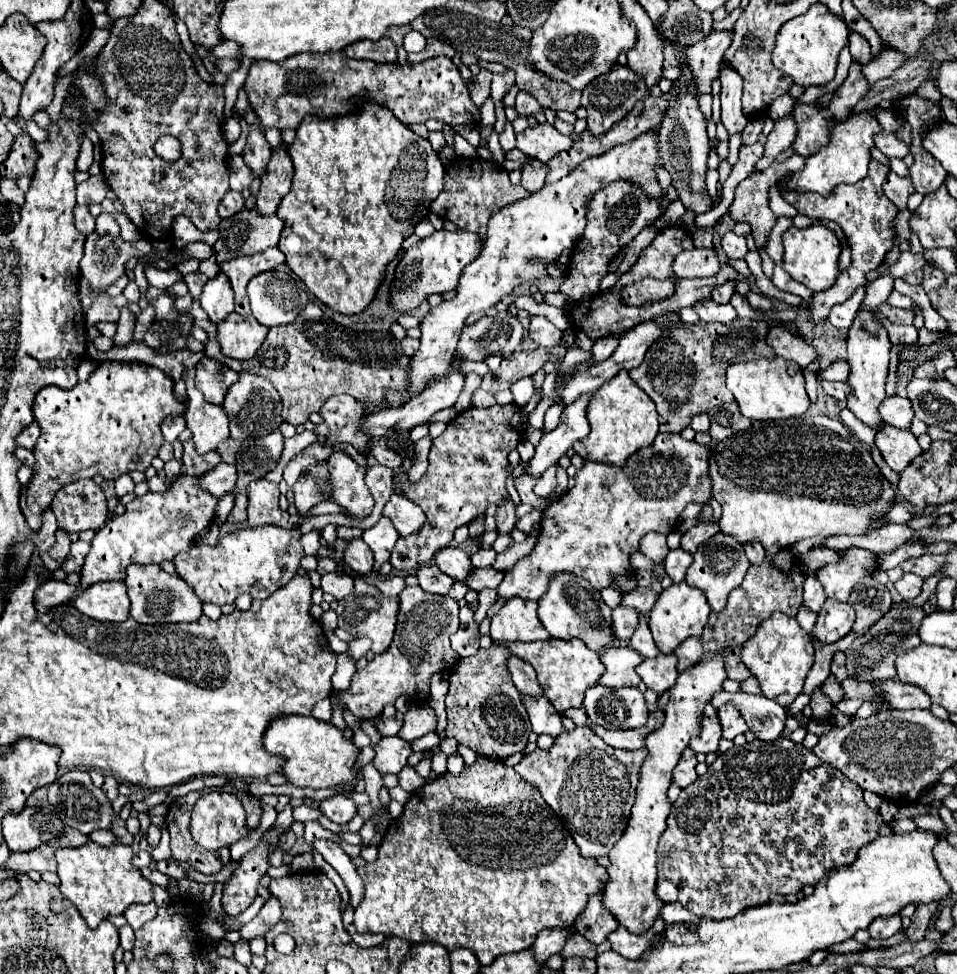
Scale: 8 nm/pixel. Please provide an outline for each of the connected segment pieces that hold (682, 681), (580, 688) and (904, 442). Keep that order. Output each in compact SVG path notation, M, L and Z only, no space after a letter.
M726 648L718 652L710 652L706 658L690 666L678 676L678 682L670 688L670 700L664 708L664 724L656 730L652 730L646 740L644 748L648 750L648 756L640 768L640 782L636 790L636 802L630 812L628 826L620 840L610 850L610 866L608 866L608 882L604 888L604 906L618 918L622 926L626 926L632 934L644 934L654 920L660 916L662 902L656 898L656 848L662 832L666 830L666 818L670 814L672 802L668 798L668 786L672 784L672 772L684 752L684 748L690 746L690 740L700 734L702 728L702 712L704 706L722 690L722 684L726 680L726 668L724 668L724 652Z
M493 640L493 644L504 644L508 646L518 658L522 658L524 662L528 662L536 674L538 674L538 682L544 690L544 696L552 702L552 706L558 712L566 712L568 708L578 708L582 706L584 694L588 688L592 688L600 674L604 672L604 666L600 662L600 656L596 652L592 652L590 648L584 646L584 642L580 640L548 640L548 642L530 642L530 644L520 644L520 642L507 643Z
M884 426L880 432L876 432L874 444L880 448L882 458L894 472L902 472L922 452L916 436L910 430L900 430L894 426Z

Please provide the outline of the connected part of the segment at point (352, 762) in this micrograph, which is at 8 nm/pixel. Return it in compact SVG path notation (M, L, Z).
M314 716L278 718L272 722L272 726L268 726L264 746L272 754L286 756L286 766L282 772L290 784L300 788L332 788L356 782L362 776L362 772L356 770L360 750L354 746L354 742L348 740L332 722L322 722Z

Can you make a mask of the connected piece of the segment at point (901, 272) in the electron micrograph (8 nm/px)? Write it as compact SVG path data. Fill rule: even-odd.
M902 252L898 262L890 268L890 274L894 278L902 278L906 274L914 274L918 270L924 270L928 266L928 260L922 254L912 254L912 252Z

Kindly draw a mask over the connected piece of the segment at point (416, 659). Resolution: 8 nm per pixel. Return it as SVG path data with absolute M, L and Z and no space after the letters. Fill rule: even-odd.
M404 588L400 592L400 610L398 610L398 628L390 648L382 654L376 654L364 670L358 670L352 676L352 684L346 692L340 692L340 700L364 720L372 720L382 714L386 704L394 704L396 698L410 694L430 696L430 678L434 674L450 674L460 656L450 646L450 636L458 630L458 600L450 596L430 594L416 588Z

